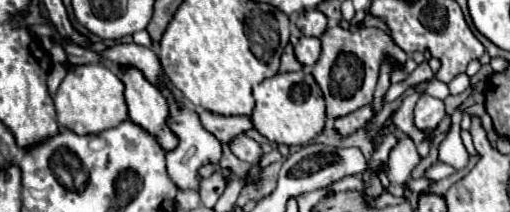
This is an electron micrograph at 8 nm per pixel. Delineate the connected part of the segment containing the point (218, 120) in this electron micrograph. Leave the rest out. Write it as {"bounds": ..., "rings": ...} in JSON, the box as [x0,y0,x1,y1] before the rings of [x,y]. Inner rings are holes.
{"bounds":[200,109,254,145],"rings":[[[200,109],[200,121],[204,125],[206,131],[214,133],[222,143],[230,145],[230,141],[246,131],[250,131],[254,125],[250,121],[250,117],[224,117],[224,115],[214,115],[210,111]]]}

